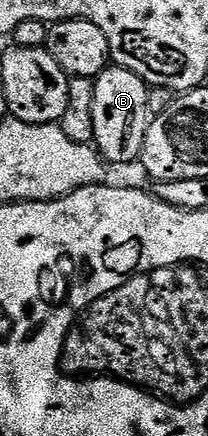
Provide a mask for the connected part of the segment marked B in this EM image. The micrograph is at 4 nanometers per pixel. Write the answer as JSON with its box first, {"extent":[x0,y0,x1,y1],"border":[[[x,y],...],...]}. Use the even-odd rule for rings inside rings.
{"extent":[92,65,150,163],"border":[[[109,65],[108,69],[95,78],[92,93],[94,146],[109,163],[110,161],[135,163],[139,159],[150,121],[148,93],[150,93],[148,83],[125,66]]]}

